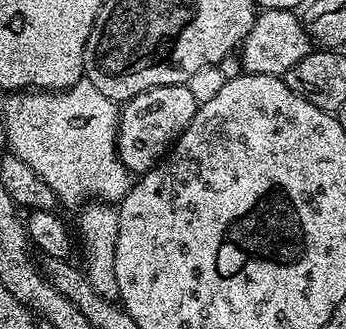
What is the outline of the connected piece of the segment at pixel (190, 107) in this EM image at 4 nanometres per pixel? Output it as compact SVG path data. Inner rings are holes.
M189 84L152 87L121 106L118 114L118 158L131 174L141 175L154 168L174 142L192 123L200 104Z

